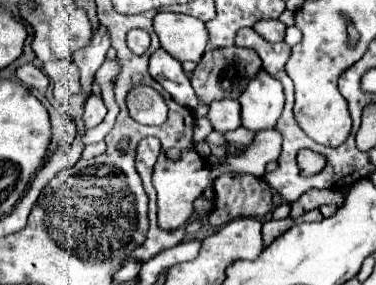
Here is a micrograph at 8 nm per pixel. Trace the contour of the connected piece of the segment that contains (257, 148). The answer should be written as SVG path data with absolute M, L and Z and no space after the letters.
M276 129L256 132L253 144L247 146L243 152L228 157L228 167L222 167L222 161L220 161L217 166L211 168L210 182L213 183L215 178L224 172L263 176L265 164L269 160L277 160L279 152L281 152L281 134Z

